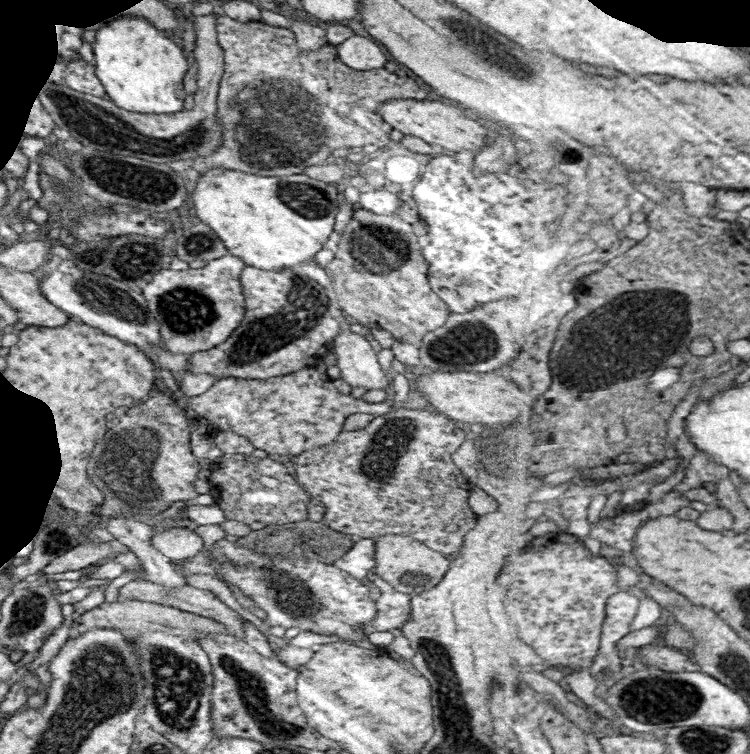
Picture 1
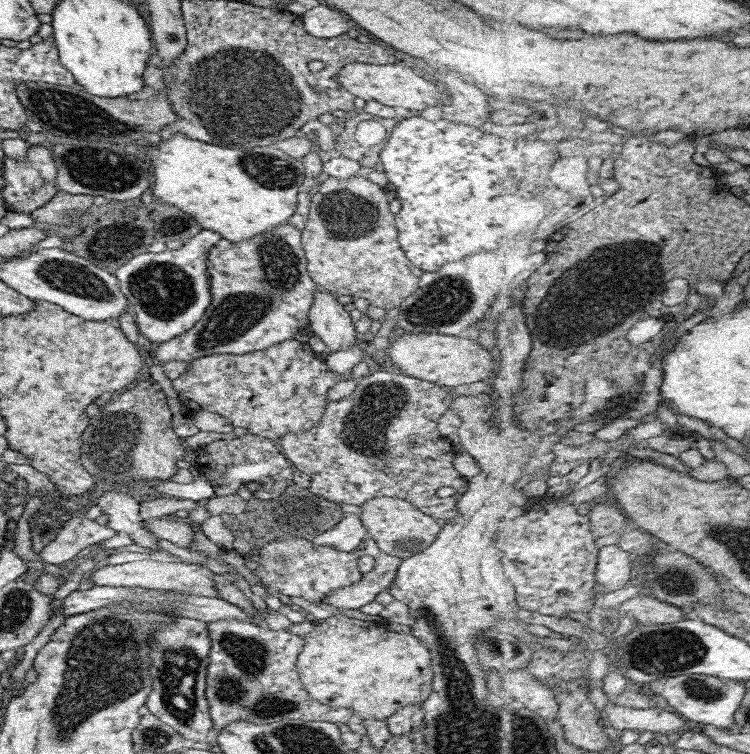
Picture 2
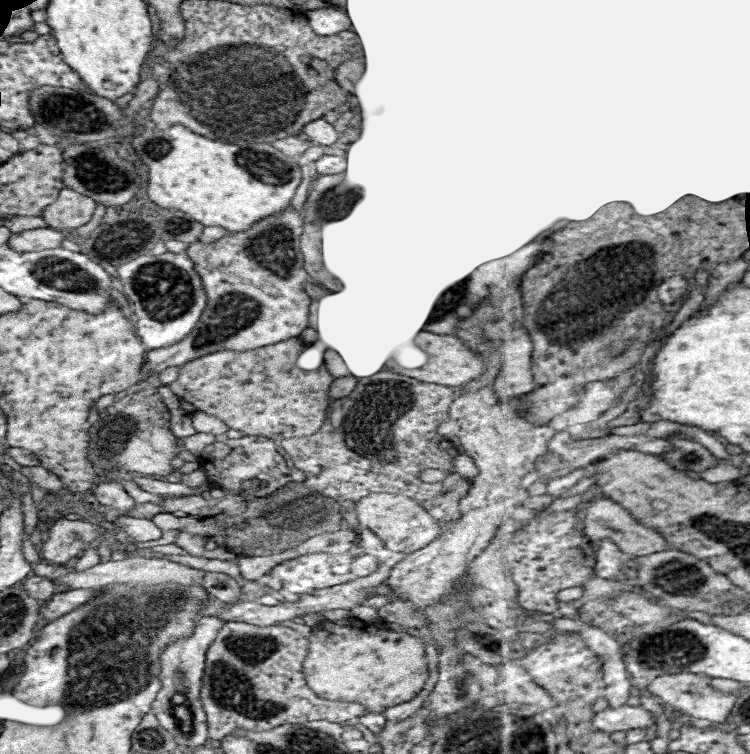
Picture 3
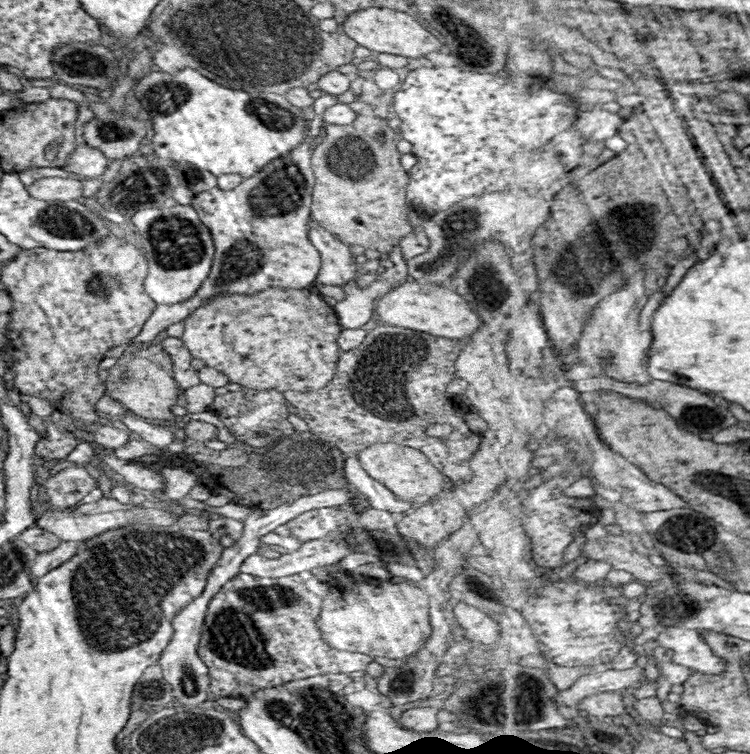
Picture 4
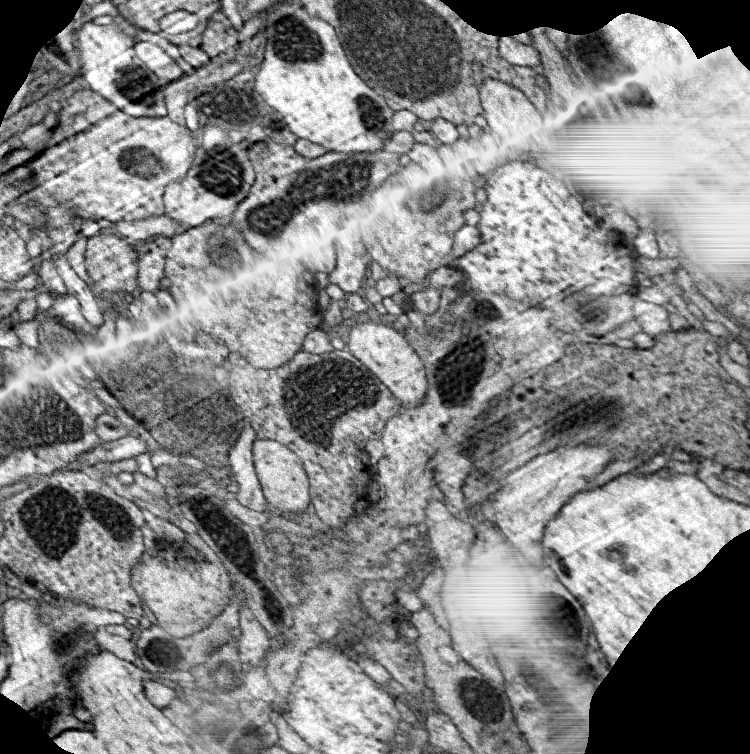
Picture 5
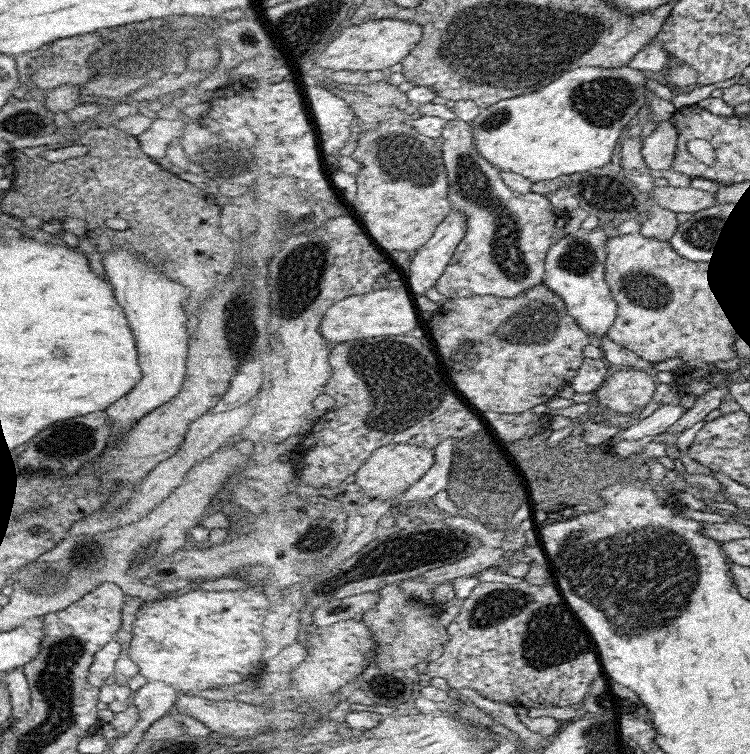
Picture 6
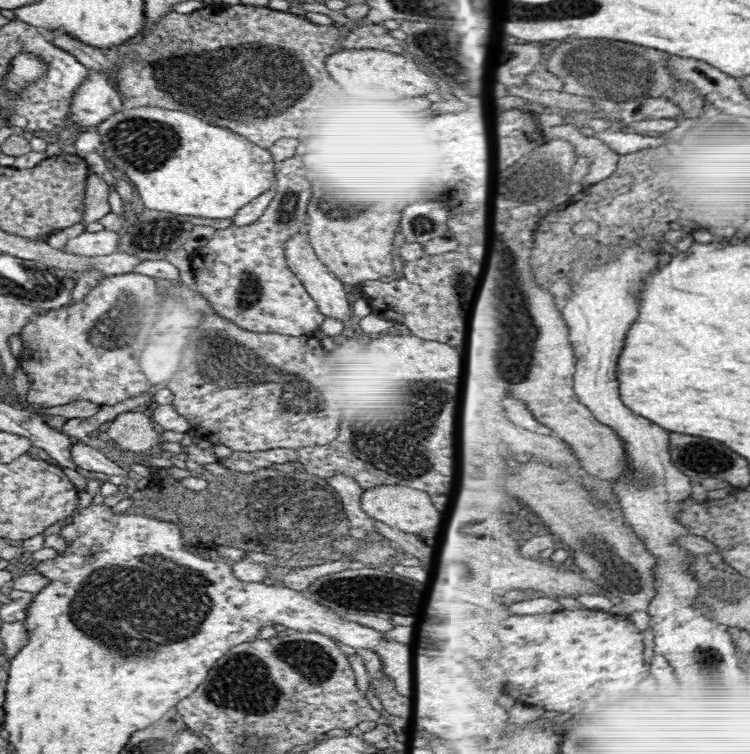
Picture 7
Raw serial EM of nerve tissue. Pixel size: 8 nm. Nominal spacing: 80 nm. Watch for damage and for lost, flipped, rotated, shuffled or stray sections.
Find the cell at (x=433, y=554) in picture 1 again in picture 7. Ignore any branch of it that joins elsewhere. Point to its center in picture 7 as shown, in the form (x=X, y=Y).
(x=400, y=507)

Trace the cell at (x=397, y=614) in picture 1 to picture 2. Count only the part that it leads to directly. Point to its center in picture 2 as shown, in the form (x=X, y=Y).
(x=352, y=597)

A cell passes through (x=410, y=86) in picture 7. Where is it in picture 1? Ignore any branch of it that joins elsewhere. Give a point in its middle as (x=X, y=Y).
(x=432, y=122)

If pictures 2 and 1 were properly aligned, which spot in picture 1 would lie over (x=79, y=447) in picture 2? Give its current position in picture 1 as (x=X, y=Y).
(x=93, y=461)

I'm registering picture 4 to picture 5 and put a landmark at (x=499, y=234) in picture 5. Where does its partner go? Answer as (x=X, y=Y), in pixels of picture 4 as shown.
(x=435, y=142)

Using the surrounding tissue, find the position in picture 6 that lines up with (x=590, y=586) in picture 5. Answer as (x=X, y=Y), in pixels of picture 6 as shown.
(x=63, y=397)

